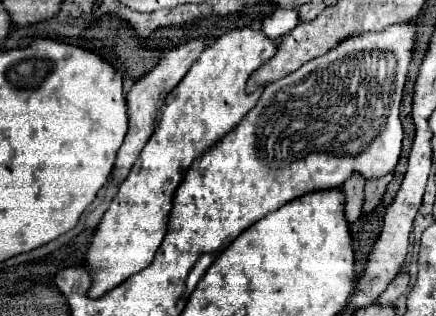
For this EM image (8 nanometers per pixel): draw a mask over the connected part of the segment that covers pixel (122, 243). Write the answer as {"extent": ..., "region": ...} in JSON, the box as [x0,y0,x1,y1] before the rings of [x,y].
{"extent":[87,29,277,297],"region":[[[231,29],[201,53],[181,83],[167,95],[147,147],[121,183],[87,251],[87,267],[93,271],[89,297],[101,297],[153,261],[167,231],[171,197],[181,183],[181,171],[187,171],[199,153],[229,133],[257,103],[263,89],[247,93],[247,79],[275,53],[277,41],[269,39],[261,29]]]}

